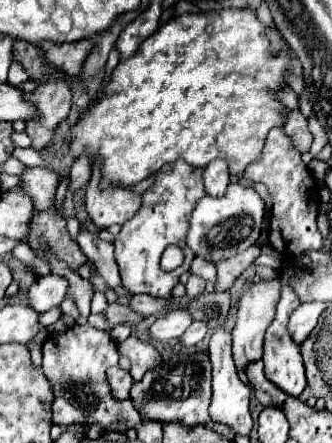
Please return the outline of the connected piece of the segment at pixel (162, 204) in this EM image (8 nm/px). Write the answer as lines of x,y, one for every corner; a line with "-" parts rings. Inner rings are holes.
174,161
162,167
156,173
156,181
142,195
142,205
138,213
122,225
122,231
114,239
116,261
120,267
122,283
134,295
148,293
148,295
166,299
170,297
172,287
178,283
178,277
190,269
194,253
186,245
186,231
190,223
190,211
194,209
198,199
206,195
204,183
202,183
202,171
204,169
192,167
186,161
-
172,243
184,251
184,263
178,269
166,273
160,269
160,255

